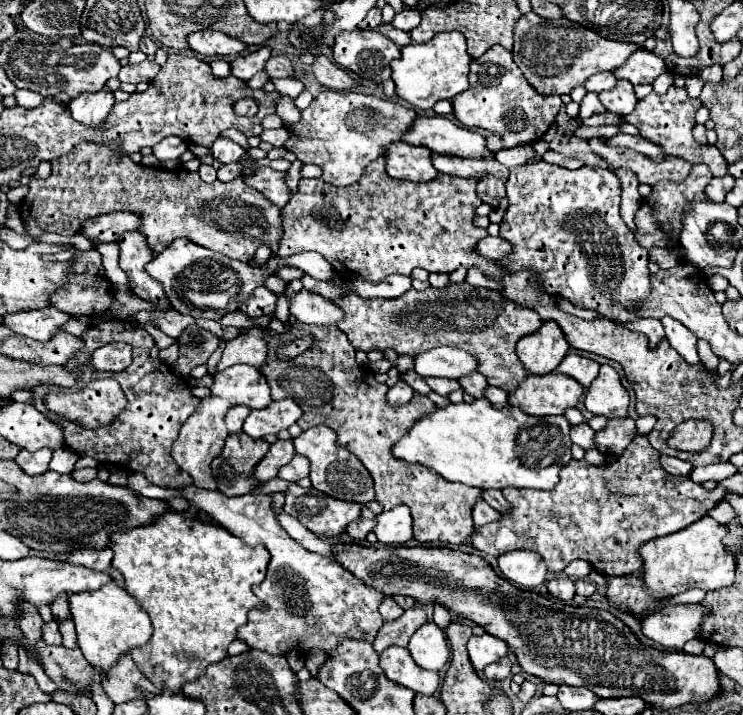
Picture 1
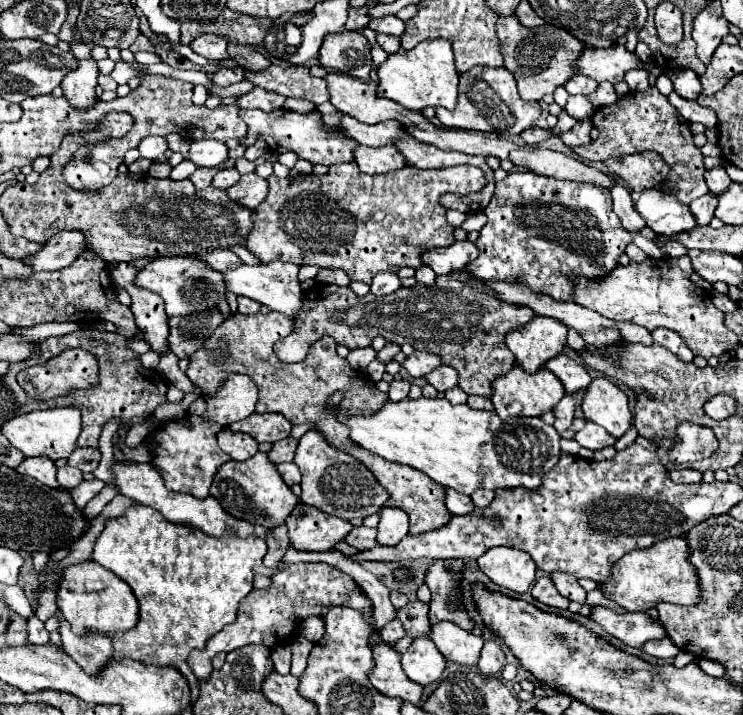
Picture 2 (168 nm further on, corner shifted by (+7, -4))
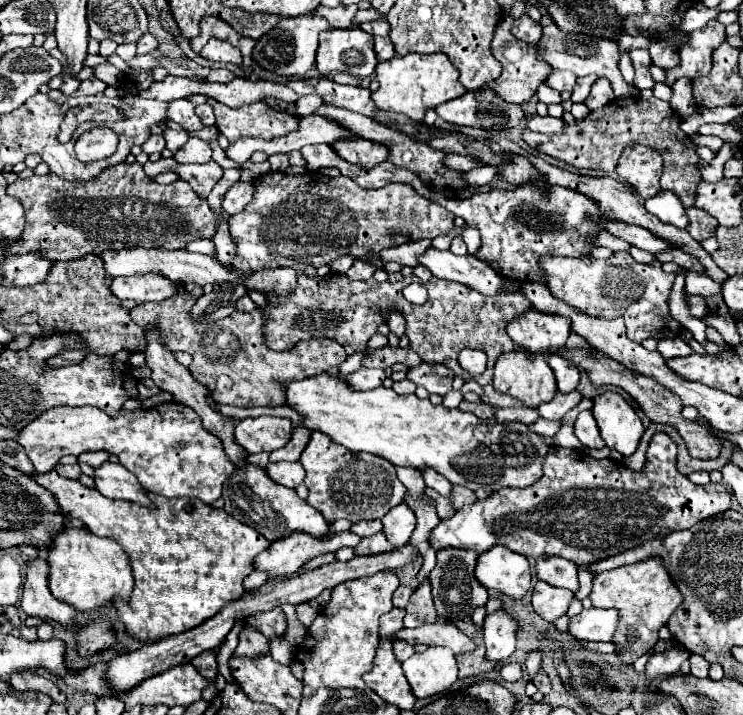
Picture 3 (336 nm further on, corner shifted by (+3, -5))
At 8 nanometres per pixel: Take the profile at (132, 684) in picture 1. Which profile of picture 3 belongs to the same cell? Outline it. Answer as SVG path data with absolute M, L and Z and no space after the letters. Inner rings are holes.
M37 558L29 562L25 570L21 610L29 616L41 614L43 618L59 622L67 632L75 632L79 628L79 624L75 622L75 610L69 604L63 604L57 598L53 598L47 574L49 566L45 560Z

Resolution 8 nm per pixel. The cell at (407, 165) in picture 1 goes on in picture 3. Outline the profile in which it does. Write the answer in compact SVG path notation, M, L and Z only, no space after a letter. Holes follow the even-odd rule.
M363 138L341 140L341 142L333 144L333 148L347 162L357 164L357 166L367 168L367 170L375 168L377 164L381 164L381 162L385 162L389 158L389 148L385 144L369 142L369 140L363 140Z

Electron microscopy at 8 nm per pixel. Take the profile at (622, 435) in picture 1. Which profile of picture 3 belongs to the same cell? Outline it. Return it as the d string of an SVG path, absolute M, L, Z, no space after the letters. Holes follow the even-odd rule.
M583 410L575 420L575 436L587 448L605 448L599 426L591 414L591 410Z

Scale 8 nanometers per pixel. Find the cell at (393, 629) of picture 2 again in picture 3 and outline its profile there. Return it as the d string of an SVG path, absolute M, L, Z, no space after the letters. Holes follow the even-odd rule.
M397 640L397 642L393 642L393 650L395 650L395 656L397 656L397 660L399 660L399 662L403 662L405 658L409 658L409 656L413 656L413 654L415 654L413 646L411 646L411 644L407 644L405 640Z

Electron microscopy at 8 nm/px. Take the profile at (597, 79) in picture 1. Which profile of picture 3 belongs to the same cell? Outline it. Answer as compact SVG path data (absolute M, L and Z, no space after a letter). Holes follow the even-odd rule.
M553 70L553 74L549 74L549 78L547 78L545 84L551 86L551 88L555 88L555 90L559 90L559 92L563 92L563 90L571 92L575 88L575 84L577 84L577 76L573 72Z

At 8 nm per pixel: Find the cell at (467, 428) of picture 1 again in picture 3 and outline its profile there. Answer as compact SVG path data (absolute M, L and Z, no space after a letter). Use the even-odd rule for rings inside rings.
M327 374L289 382L287 404L303 414L301 426L329 434L333 442L343 444L351 452L371 452L395 466L431 468L453 484L471 490L489 486L495 492L507 486L527 488L535 484L543 476L543 460L551 448L541 434L531 432L523 422L479 420L471 412L433 406L427 398L423 400L415 394L401 396L383 386L355 392Z

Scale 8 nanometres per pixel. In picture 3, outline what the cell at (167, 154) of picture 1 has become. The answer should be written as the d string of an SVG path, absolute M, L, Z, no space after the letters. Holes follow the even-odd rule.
M151 136L141 148L143 148L143 152L147 152L147 154L161 152L161 150L165 148L165 138L163 138L163 136Z

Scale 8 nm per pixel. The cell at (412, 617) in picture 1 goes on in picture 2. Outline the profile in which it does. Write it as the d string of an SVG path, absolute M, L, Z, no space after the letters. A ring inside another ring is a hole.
M415 601L415 603L407 603L405 607L399 609L399 619L407 631L407 635L411 637L427 637L429 635L429 605Z

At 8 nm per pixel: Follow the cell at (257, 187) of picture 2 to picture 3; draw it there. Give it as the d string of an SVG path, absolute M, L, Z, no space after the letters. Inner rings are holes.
M237 182L223 198L223 206L221 206L223 212L229 216L239 214L253 200L253 194L255 194L253 182Z

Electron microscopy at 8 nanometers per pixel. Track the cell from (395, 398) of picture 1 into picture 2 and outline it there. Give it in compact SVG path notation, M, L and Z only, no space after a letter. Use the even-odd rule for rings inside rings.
M399 379L399 381L393 381L391 385L389 385L389 399L391 401L401 401L401 399L405 399L407 395L409 395L409 387L411 387L411 383L409 381L405 381L405 379Z

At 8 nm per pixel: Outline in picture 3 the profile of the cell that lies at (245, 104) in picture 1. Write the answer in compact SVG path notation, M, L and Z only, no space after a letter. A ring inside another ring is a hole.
M255 102L233 110L225 104L213 106L217 128L229 140L241 138L261 138L261 140L275 140L283 138L295 130L299 130L299 118L287 112L277 112L263 102Z

